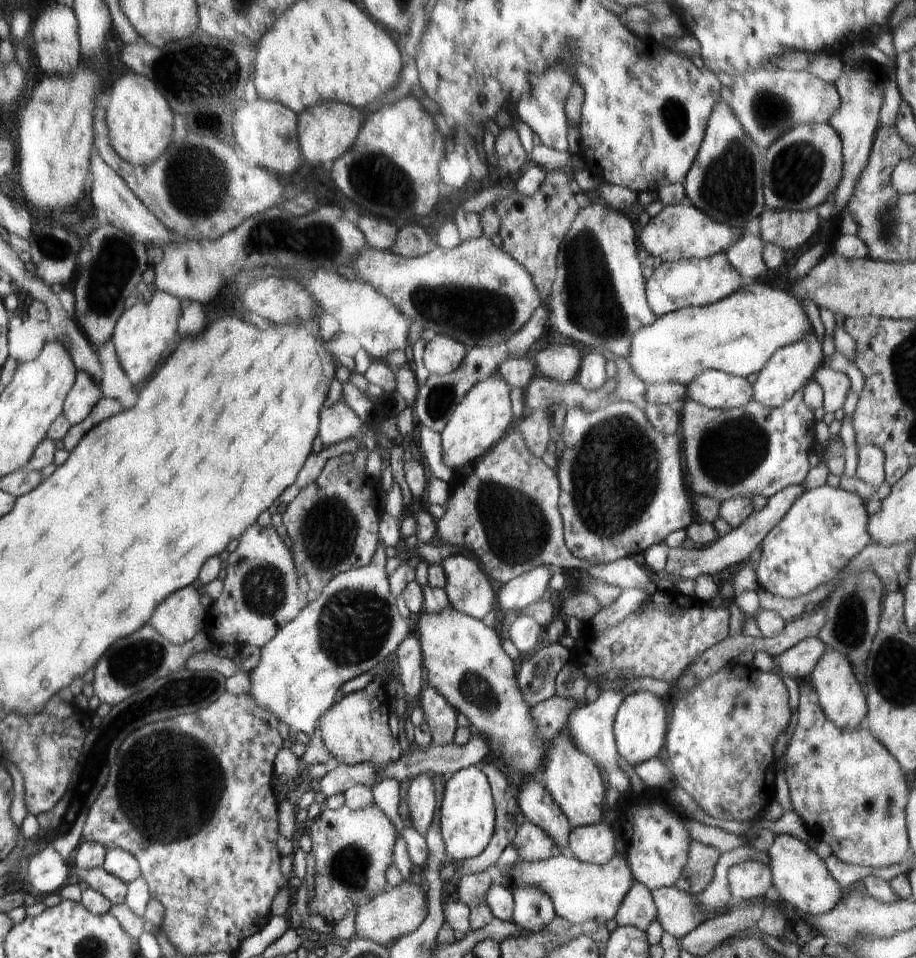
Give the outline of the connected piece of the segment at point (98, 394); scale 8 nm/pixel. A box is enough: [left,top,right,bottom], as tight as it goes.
[62,370,103,425]

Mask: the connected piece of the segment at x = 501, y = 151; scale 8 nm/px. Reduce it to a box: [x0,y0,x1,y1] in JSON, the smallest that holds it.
[495,128,529,174]

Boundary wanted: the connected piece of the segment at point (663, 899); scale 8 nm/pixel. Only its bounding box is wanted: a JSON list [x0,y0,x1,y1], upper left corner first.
[651,887,704,938]

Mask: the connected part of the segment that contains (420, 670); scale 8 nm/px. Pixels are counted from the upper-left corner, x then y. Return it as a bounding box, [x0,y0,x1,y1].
[395,634,426,707]

